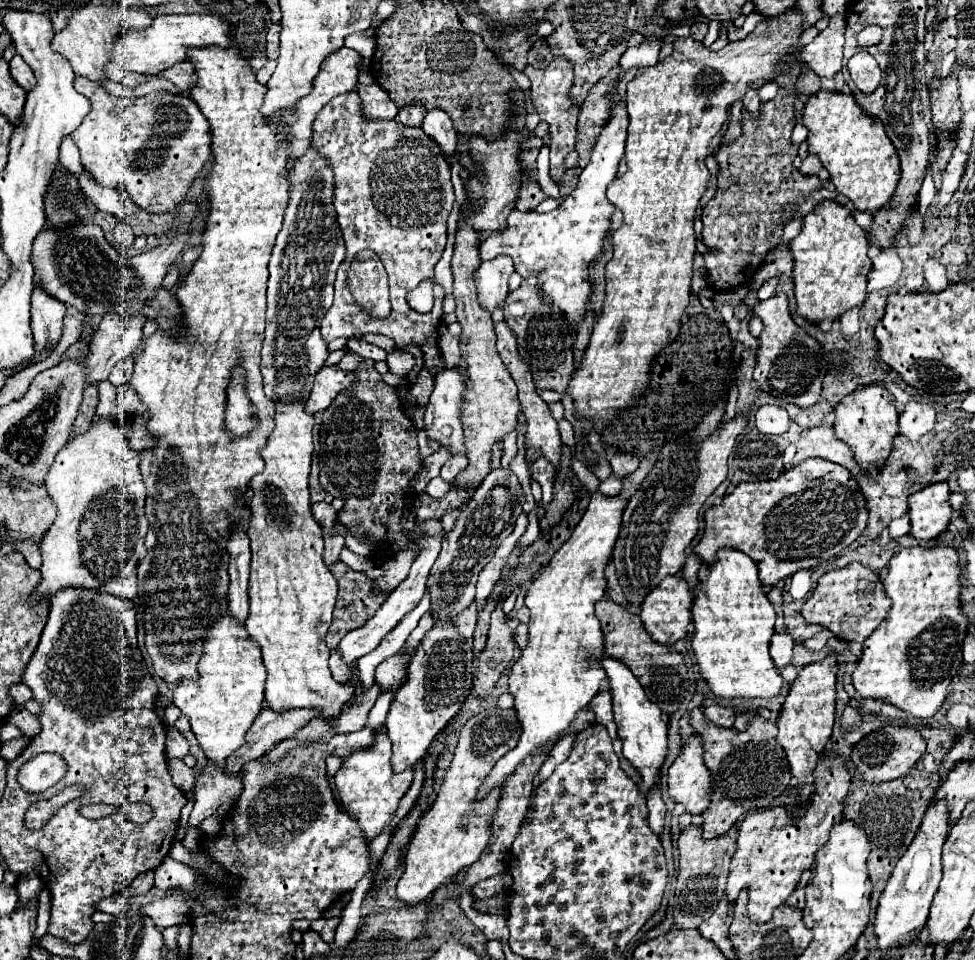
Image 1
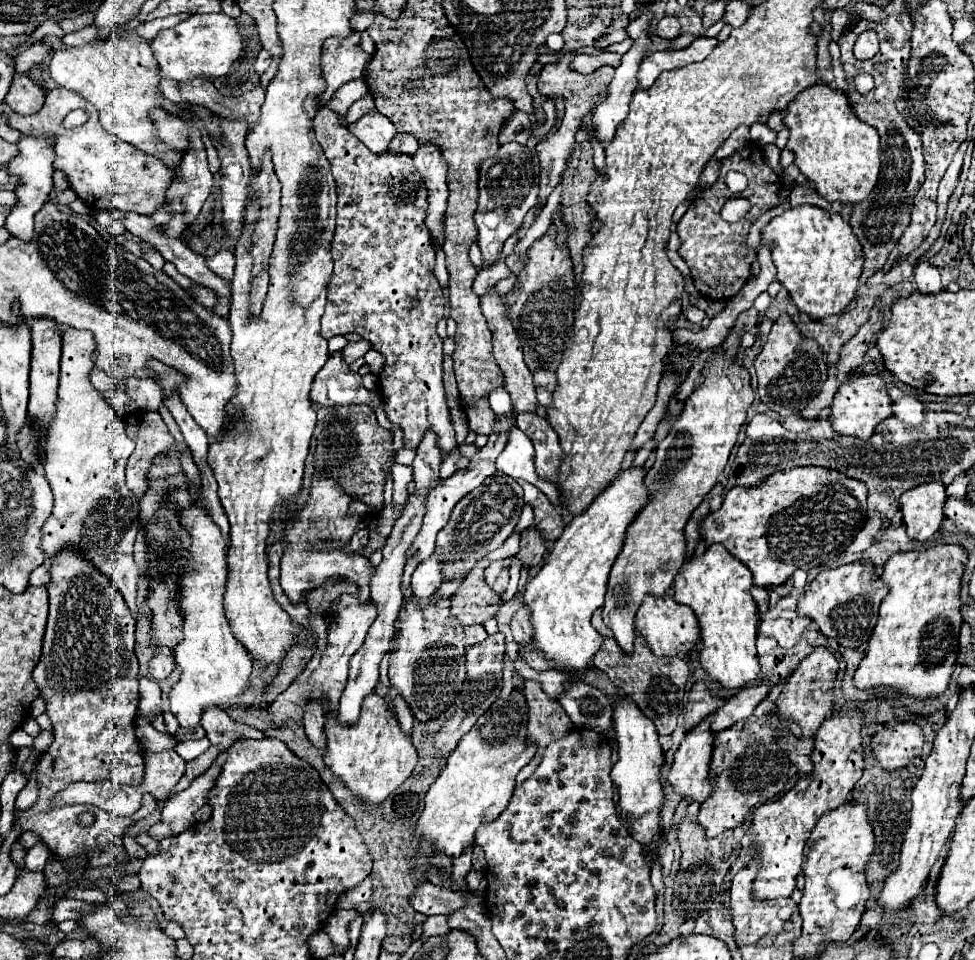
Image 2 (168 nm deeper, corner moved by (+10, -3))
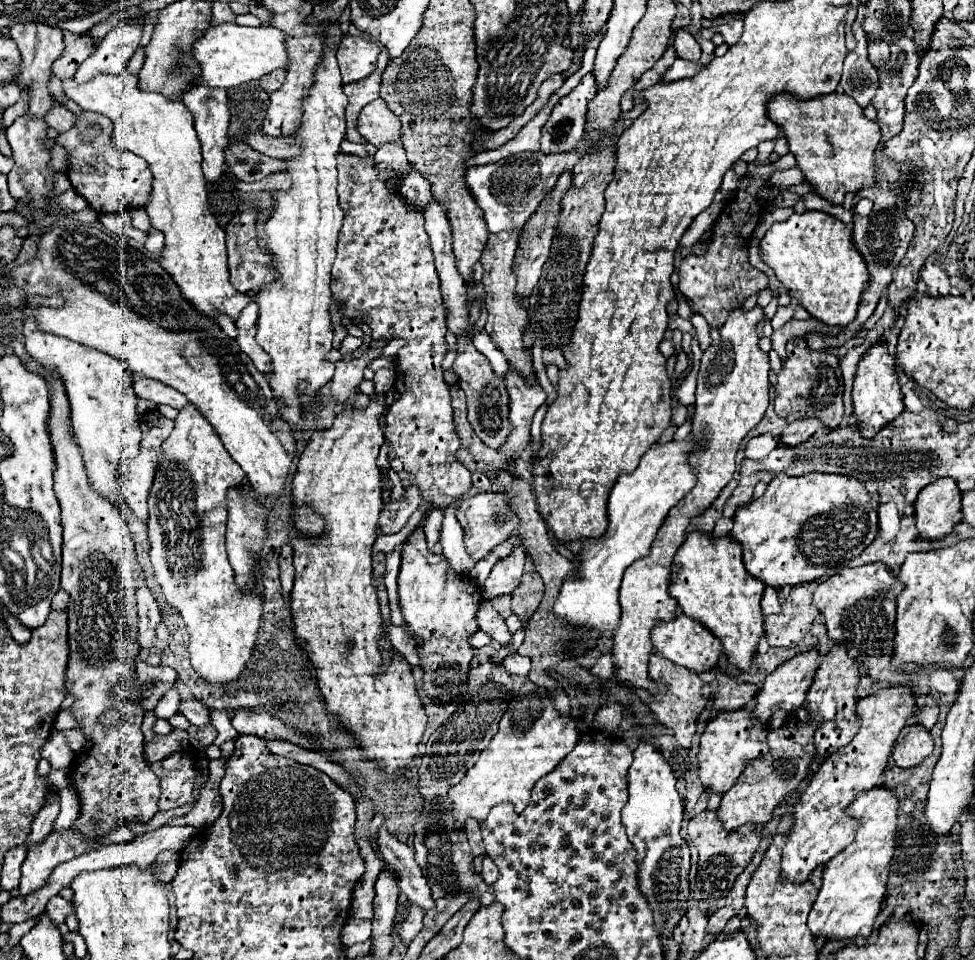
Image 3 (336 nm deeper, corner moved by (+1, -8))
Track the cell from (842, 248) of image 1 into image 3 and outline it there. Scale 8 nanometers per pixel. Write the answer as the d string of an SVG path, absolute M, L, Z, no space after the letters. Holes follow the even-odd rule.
M822 211L794 213L788 221L774 223L768 229L760 241L760 257L776 273L788 295L798 299L814 319L826 325L848 325L856 317L870 275L854 247L852 229L840 219Z

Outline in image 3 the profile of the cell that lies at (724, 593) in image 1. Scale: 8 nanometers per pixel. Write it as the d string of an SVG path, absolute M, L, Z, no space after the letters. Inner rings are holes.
M692 531L676 553L670 595L674 595L688 617L698 619L722 641L728 663L740 671L752 667L752 659L764 635L764 615L760 611L764 587L766 585L760 579L754 579L744 569L742 549L730 537L716 539Z

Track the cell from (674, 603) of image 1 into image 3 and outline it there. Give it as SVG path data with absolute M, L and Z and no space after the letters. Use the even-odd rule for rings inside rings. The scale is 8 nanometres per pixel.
M676 615L672 621L658 621L656 627L652 627L652 645L658 655L694 673L712 669L722 653L722 643L718 641L718 637L706 631L706 627L700 621L686 615Z

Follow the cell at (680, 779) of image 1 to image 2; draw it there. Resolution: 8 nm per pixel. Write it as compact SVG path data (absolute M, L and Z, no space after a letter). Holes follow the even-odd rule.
M703 720L691 728L675 752L675 762L669 772L669 782L689 802L705 802L711 794L709 762L713 756L711 722Z

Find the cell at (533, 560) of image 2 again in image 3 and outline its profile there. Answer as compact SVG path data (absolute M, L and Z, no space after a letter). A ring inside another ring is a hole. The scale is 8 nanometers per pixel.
M526 555L526 565L524 565L524 575L520 585L512 593L512 611L520 615L520 619L530 619L532 613L536 611L540 599L544 595L544 583L538 571L534 569L534 561L530 555Z

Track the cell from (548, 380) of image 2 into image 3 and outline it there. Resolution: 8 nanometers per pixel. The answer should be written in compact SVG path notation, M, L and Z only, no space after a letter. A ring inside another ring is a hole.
M544 351L542 353L542 361L544 361L544 365L556 365L558 369L564 369L566 367L566 359L562 357L562 353L560 351Z

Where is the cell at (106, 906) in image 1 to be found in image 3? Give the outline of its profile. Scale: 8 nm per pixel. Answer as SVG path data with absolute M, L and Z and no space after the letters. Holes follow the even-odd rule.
M56 895L54 899L50 899L50 903L46 905L46 913L48 913L50 921L52 921L56 927L62 925L72 911L74 911L74 905L72 905L70 901L62 899L60 895Z

